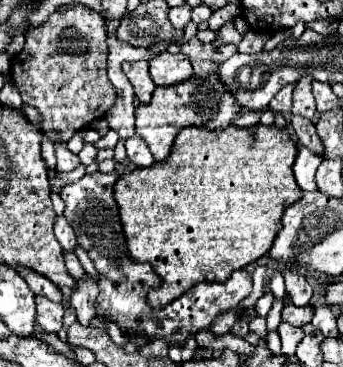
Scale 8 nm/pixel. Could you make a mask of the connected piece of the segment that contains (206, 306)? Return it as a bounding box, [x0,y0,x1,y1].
[60,172,252,346]

